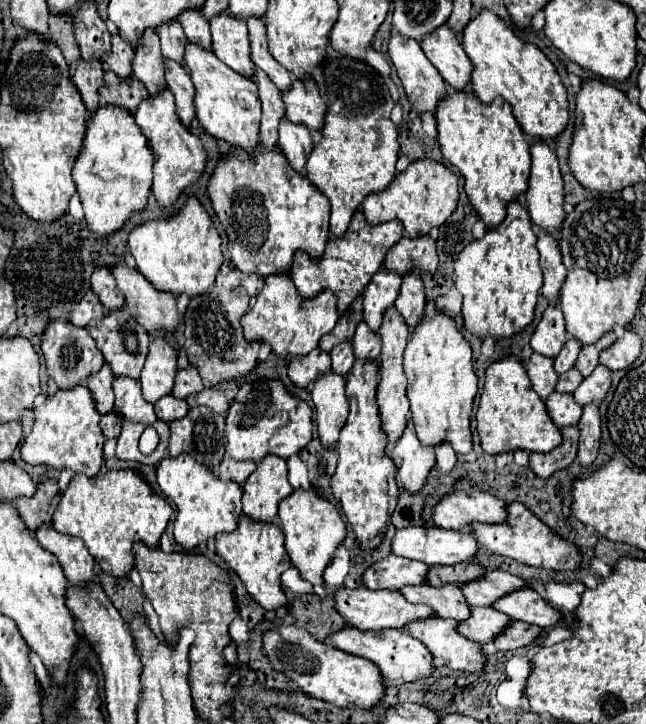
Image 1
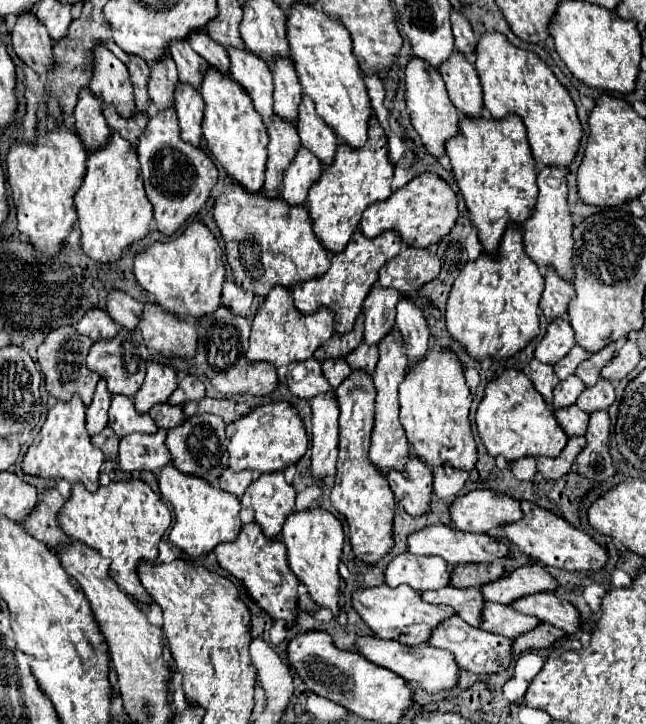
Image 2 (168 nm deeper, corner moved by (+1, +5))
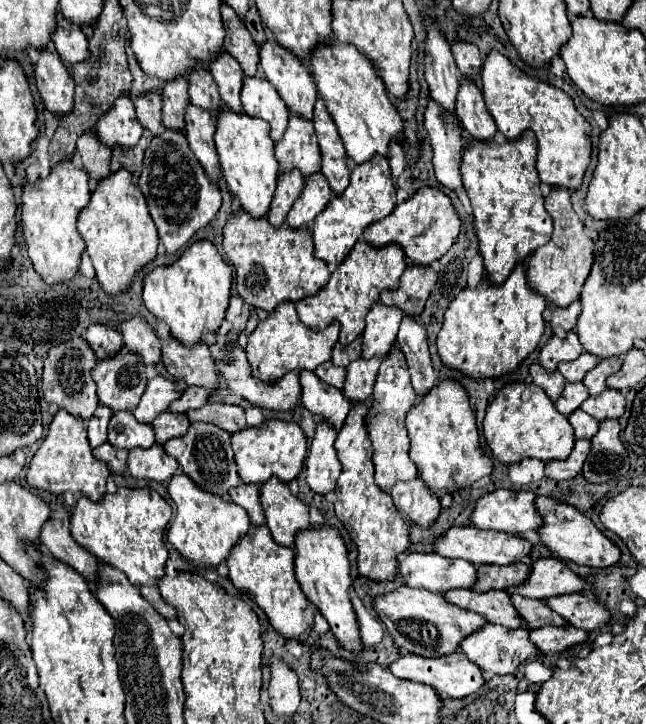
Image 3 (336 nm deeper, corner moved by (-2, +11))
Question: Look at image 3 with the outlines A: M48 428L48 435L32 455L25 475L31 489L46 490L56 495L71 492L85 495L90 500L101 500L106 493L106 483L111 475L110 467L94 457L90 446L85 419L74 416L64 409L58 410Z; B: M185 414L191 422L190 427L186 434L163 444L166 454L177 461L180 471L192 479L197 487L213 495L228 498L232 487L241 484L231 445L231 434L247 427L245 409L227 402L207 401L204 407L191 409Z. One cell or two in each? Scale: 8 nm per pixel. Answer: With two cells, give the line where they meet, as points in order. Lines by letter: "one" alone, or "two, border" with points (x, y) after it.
A: one
B: two, border (191, 423), (193, 421), (213, 423), (230, 435)

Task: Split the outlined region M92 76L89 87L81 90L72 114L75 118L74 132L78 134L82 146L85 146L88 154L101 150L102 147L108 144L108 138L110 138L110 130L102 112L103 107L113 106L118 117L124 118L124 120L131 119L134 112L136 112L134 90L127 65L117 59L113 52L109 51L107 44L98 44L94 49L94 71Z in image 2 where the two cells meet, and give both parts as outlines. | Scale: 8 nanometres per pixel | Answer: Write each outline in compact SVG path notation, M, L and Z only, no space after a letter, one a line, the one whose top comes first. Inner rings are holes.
M98 44L94 49L94 71L93 78L89 85L90 94L98 101L102 101L103 107L113 106L118 117L124 120L131 119L136 112L134 90L130 79L127 65L117 59L113 52L110 52L107 44Z
M89 87L81 90L72 115L75 118L74 132L78 134L88 154L101 150L110 138L110 130L102 109L102 101L90 94Z

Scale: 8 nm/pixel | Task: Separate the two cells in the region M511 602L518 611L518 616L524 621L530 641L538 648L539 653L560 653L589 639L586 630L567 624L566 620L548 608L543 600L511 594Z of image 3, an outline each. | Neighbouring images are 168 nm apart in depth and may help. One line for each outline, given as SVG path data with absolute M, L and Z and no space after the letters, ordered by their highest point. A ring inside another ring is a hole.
M511 594L511 602L528 631L547 625L564 626L566 624L566 620L548 608L543 600Z
M570 624L564 626L547 625L529 630L530 641L544 655L560 653L577 644L584 643L589 633Z

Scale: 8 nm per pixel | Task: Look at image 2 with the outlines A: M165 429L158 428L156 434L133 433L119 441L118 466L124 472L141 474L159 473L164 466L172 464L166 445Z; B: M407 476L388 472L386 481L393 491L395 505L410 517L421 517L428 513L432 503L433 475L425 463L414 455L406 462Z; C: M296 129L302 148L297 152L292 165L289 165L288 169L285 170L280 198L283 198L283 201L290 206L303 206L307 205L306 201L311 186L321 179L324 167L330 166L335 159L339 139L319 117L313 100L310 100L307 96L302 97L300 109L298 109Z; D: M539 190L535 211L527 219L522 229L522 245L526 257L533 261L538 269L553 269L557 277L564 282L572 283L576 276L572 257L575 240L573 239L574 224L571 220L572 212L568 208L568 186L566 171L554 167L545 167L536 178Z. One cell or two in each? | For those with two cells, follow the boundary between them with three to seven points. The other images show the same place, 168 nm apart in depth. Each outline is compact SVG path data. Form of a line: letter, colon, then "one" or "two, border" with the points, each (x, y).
A: one
B: one
C: two, border (302, 147), (308, 149), (324, 166)
D: one

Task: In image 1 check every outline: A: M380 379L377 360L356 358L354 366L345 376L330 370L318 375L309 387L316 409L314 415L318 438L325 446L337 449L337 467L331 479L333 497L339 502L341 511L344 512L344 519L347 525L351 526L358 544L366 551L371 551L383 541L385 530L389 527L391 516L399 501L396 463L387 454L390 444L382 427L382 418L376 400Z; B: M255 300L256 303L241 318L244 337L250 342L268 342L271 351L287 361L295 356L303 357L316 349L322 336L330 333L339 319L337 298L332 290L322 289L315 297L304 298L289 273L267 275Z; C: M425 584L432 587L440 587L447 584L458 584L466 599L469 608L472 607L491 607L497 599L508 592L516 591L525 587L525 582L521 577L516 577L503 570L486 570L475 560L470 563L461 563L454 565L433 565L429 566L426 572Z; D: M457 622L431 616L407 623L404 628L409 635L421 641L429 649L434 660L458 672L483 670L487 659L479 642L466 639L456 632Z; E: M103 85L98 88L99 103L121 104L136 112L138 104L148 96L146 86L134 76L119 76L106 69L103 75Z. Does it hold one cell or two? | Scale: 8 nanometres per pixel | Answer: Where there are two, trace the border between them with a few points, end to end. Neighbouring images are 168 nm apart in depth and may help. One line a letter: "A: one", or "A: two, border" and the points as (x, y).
A: two, border (345, 376), (344, 394), (348, 403), (348, 413), (345, 422), (339, 430), (335, 446)
B: one
C: two, border (486, 570), (476, 578), (459, 586)
D: one
E: one

